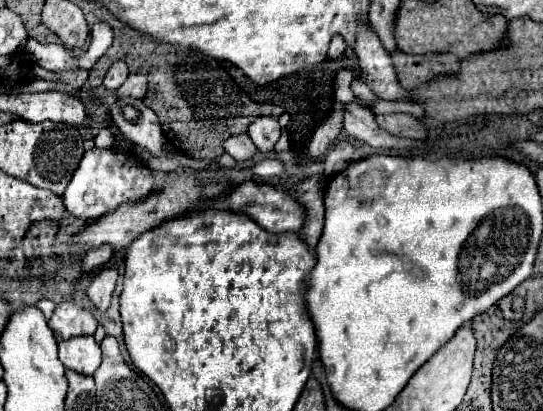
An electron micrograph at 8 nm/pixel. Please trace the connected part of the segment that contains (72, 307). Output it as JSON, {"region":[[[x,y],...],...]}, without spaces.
{"region":[[[62,302],[56,306],[52,318],[48,320],[48,326],[54,330],[56,340],[64,342],[74,336],[94,334],[98,322],[94,320],[94,316],[88,310],[80,308],[78,304]]]}

